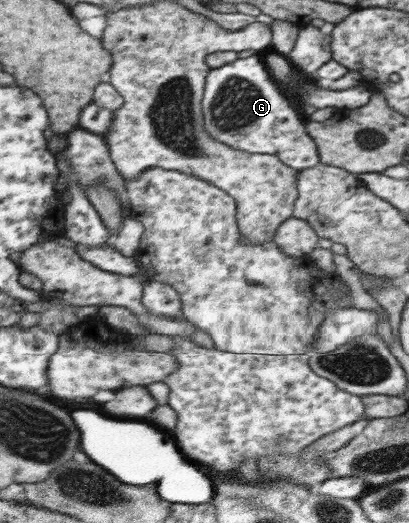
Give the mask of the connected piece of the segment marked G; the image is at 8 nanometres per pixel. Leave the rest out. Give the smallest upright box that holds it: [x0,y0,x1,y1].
[201,54,318,171]

